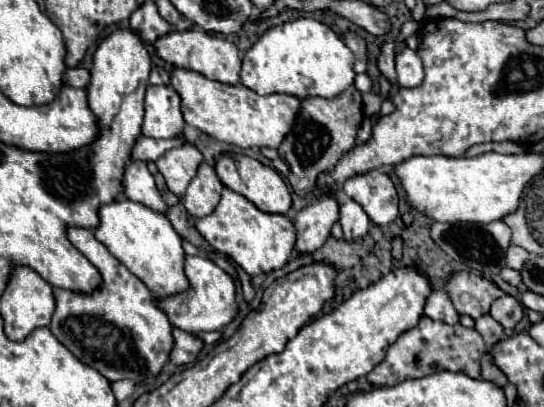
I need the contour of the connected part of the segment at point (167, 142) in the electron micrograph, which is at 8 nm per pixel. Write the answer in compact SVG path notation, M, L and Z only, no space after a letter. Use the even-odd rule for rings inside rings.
M139 137L131 157L139 159L139 161L157 161L157 157L161 157L165 151L169 151L171 147L181 145L181 139L149 139L149 137Z

